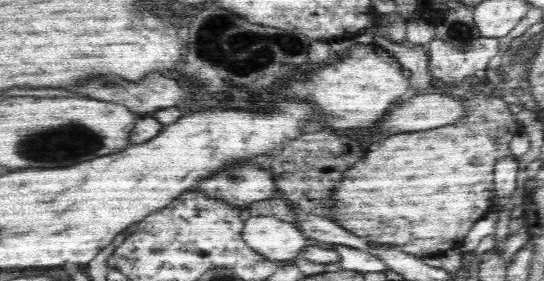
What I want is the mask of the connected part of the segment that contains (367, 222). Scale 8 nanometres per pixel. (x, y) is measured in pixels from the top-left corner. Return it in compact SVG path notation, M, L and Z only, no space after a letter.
M481 93L473 99L465 100L464 108L466 114L454 124L392 134L370 144L365 159L344 171L330 195L330 213L334 222L357 237L368 239L372 245L389 243L395 245L396 249L407 245L402 252L411 253L421 260L426 256L440 255L445 249L455 248L455 243L463 241L473 224L489 214L494 206L491 197L495 193L493 183L497 161L511 157L509 142L523 132L508 104L497 95Z

